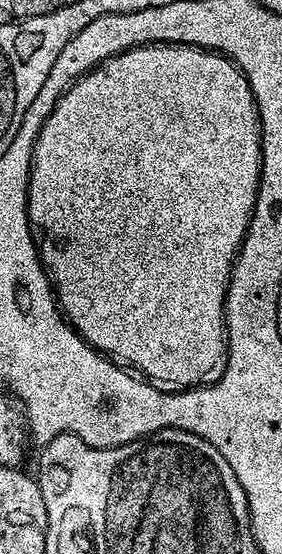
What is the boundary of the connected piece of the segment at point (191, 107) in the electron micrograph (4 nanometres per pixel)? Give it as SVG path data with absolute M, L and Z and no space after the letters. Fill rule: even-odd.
M142 45L133 48L132 51L122 51L121 54L114 55L113 58L105 60L104 63L94 67L87 74L82 75L61 96L60 101L58 101L51 113L51 117L47 117L47 121L35 141L33 164L29 170L29 222L32 230L40 236L39 254L45 270L49 273L57 271L58 281L56 279L55 298L60 310L71 324L73 330L86 343L89 343L97 348L98 351L112 357L114 360L136 369L142 376L156 381L158 384L168 385L173 389L204 387L215 381L219 381L219 377L223 377L223 369L227 365L227 357L229 356L229 336L225 330L225 296L229 289L229 277L233 274L233 260L237 258L237 253L241 249L241 242L245 239L245 234L247 233L249 222L255 209L257 187L261 183L261 132L257 103L253 100L253 90L249 88L249 81L246 79L244 71L236 63L226 58L226 56L192 45Z

